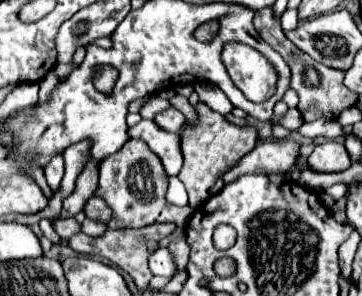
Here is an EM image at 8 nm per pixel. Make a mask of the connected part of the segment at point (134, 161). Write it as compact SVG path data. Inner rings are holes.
M128 140L122 150L100 162L100 182L96 194L104 196L108 206L114 210L114 222L120 222L120 228L142 228L158 222L186 226L194 210L190 206L180 208L168 204L164 198L166 188L168 176L164 176L160 158L142 140Z

